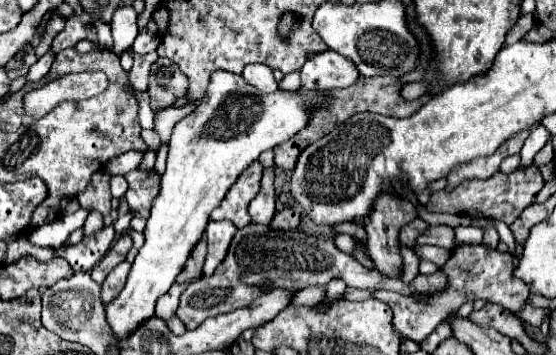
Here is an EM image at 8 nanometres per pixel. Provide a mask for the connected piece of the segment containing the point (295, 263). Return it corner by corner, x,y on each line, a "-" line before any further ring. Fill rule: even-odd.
250,223
244,229
236,231
228,255
220,263
220,267
210,277
200,277
182,291
176,317
186,325
188,331
192,331
204,319
230,313
240,307
248,307
248,303
252,303
256,297
276,287
298,291
310,285
326,285
330,279
336,277
344,279
348,287
356,287
356,289
368,289
368,291
388,289
400,295
422,295
422,297
430,297
446,289
448,285
446,275
440,269
432,275
418,273
414,281
406,285
400,279
388,277
376,269
364,269
356,259
338,251
332,241
316,239
300,229
284,231
284,229
270,229
270,225

